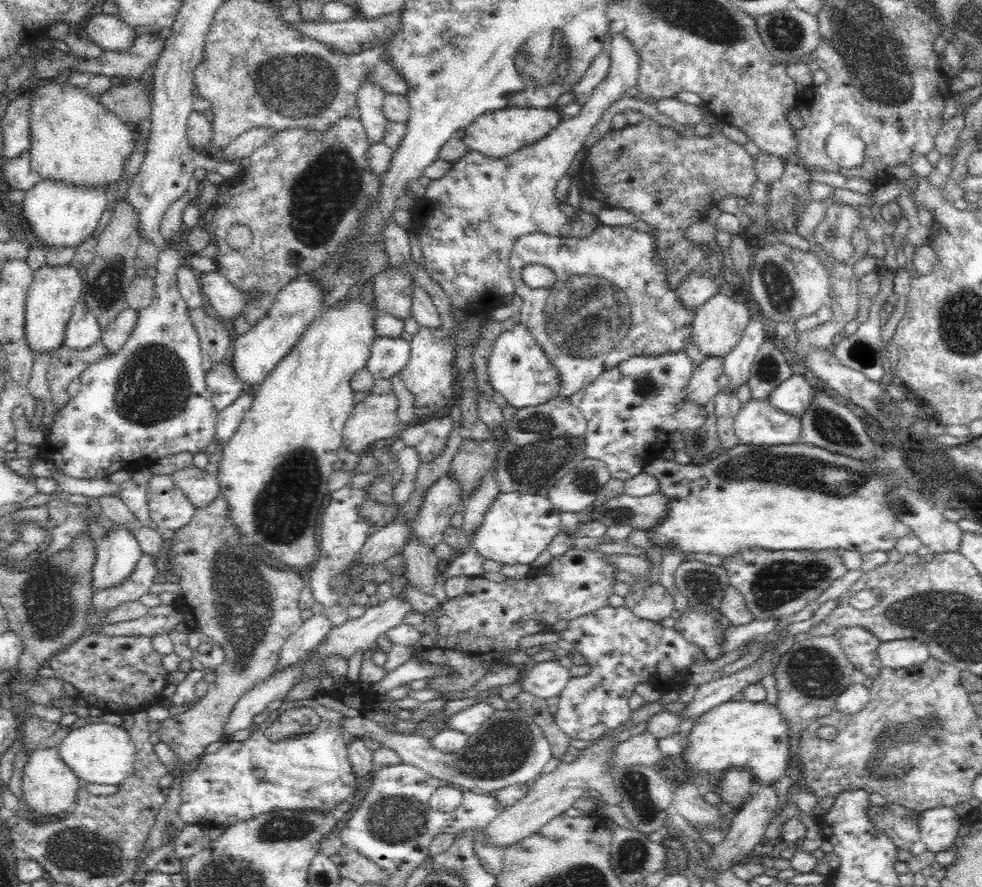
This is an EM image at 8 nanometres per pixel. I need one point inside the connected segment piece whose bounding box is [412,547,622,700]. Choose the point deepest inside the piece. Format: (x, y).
(475, 630)

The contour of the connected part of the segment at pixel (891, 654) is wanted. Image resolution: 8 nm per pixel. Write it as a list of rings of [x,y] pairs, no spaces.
[[[912,637],[881,642],[877,653],[881,666],[890,668],[910,668],[929,656],[926,644]]]

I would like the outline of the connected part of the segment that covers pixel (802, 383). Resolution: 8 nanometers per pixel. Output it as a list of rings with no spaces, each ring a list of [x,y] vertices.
[[[793,374],[778,385],[767,399],[772,407],[792,416],[802,415],[811,404],[814,393],[806,378],[800,374]]]

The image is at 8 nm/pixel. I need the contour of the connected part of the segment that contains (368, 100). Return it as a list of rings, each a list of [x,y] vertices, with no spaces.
[[[364,81],[357,92],[359,119],[364,125],[368,144],[373,145],[383,140],[386,123],[389,121],[383,113],[385,92],[370,81]]]

